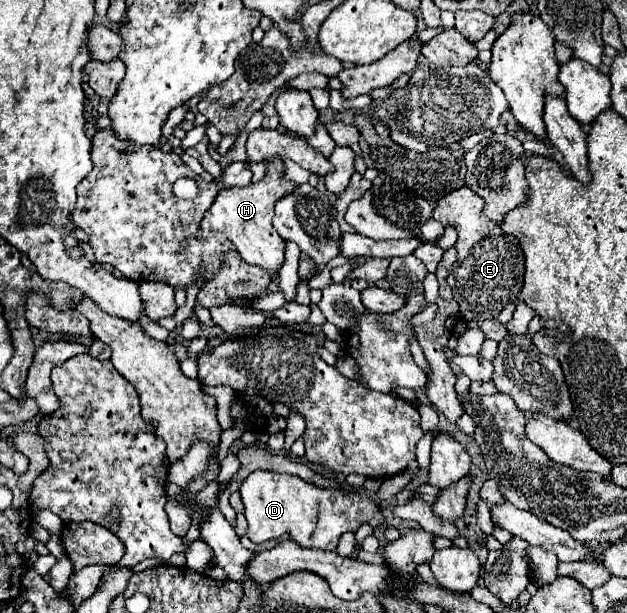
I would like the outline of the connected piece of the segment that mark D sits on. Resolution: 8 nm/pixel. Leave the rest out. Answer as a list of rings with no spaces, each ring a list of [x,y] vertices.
[[[255,470],[243,480],[239,492],[245,504],[245,518],[249,522],[247,538],[257,544],[281,538],[289,532],[301,546],[335,550],[343,532],[355,532],[363,522],[369,522],[373,528],[383,522],[383,514],[365,492],[347,488],[317,488],[313,482],[305,482],[293,474]]]

